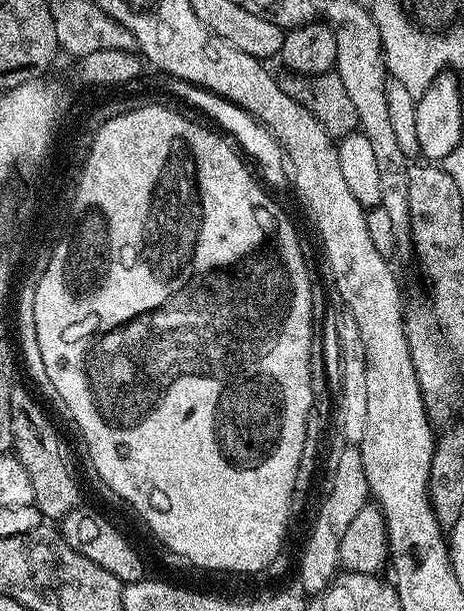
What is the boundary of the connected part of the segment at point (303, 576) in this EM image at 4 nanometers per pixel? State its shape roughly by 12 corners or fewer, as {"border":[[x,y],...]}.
{"border":[[344,446],[312,520],[299,587],[319,594],[340,568],[342,537],[370,500],[359,447]]}

